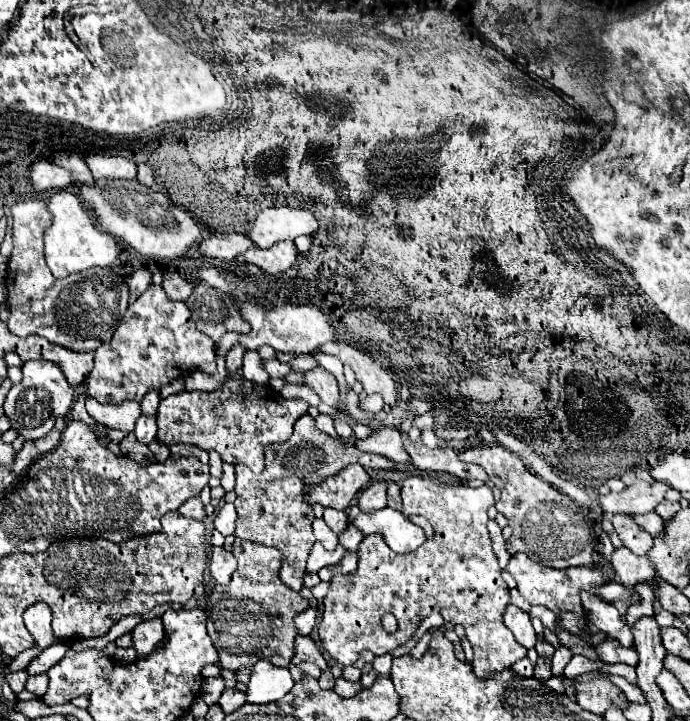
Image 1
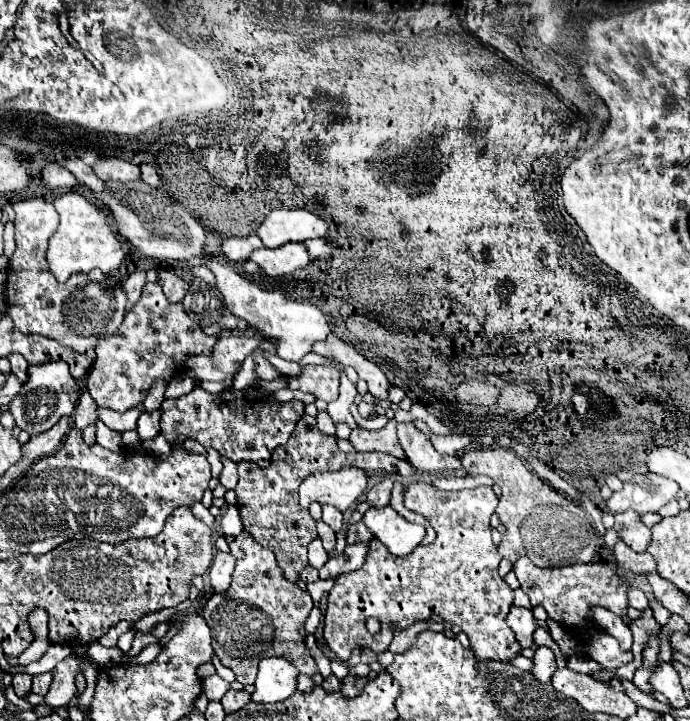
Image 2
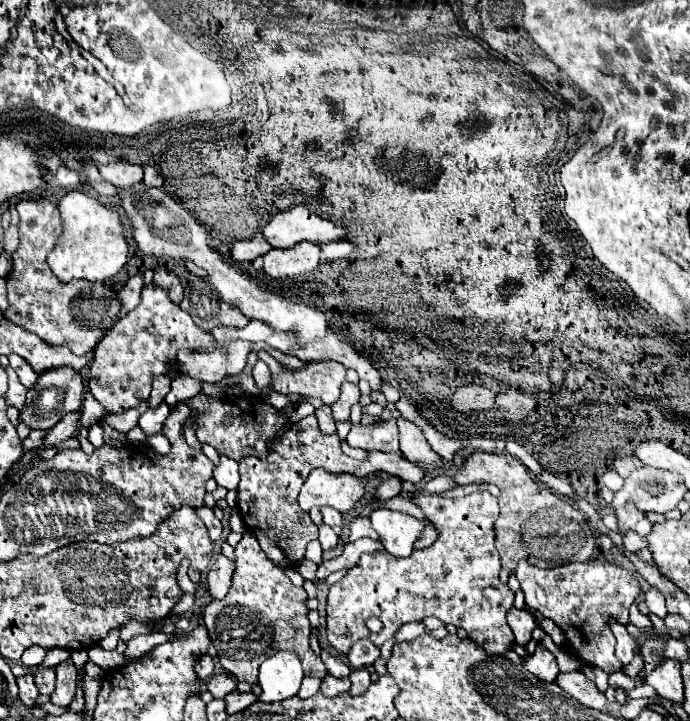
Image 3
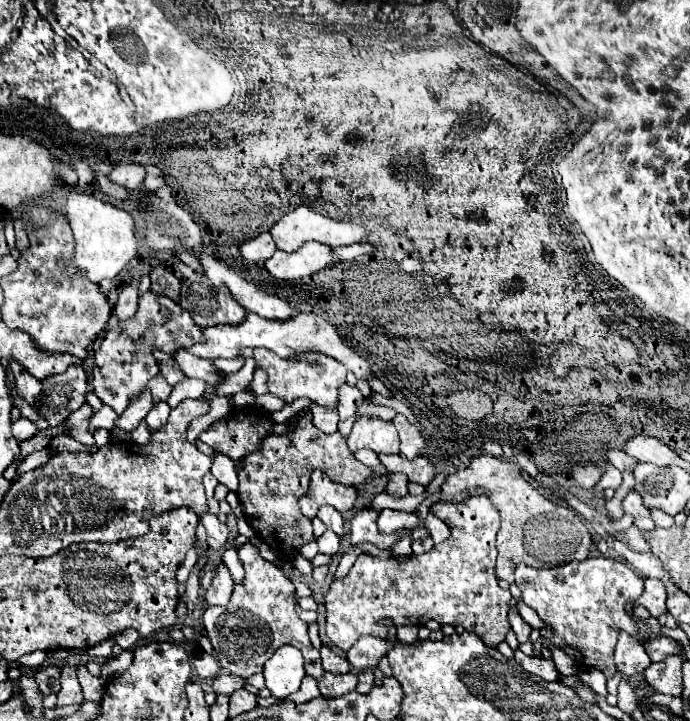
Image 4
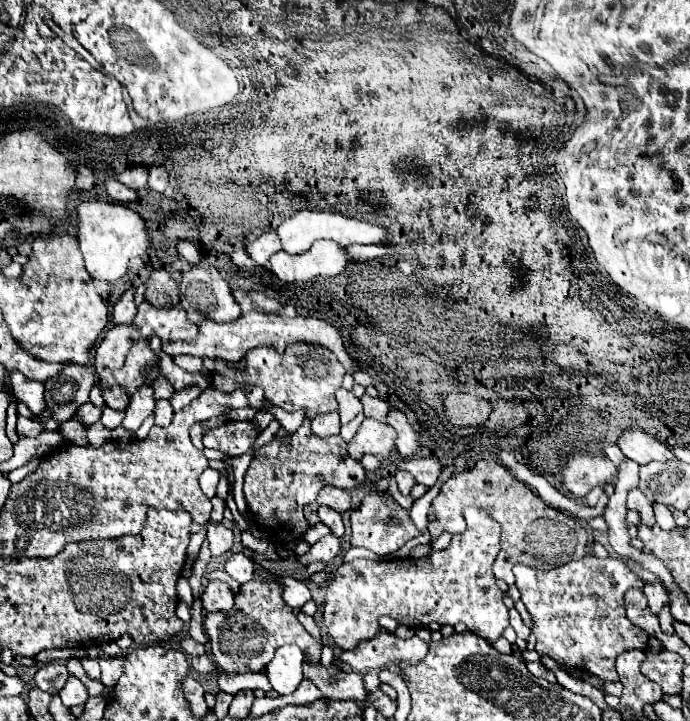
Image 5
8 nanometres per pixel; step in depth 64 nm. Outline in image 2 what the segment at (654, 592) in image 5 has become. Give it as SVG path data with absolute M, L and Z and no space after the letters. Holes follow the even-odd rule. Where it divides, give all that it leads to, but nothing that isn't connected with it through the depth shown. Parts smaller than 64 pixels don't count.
M650 598L650 608L652 608L652 612L654 612L656 622L658 622L660 626L664 626L664 624L668 622L668 618L670 618L670 612L668 612L656 598Z

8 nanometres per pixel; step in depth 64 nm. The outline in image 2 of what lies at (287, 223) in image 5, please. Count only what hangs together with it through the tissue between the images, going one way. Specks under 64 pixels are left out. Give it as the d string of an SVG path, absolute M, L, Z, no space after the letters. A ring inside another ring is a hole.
M280 208L266 216L258 228L258 236L266 248L280 248L288 242L326 238L328 224L304 208Z

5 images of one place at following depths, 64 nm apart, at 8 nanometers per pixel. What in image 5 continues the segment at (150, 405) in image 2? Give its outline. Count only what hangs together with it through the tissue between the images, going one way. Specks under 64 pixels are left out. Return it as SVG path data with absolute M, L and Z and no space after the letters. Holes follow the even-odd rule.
M158 376L158 378L152 382L152 386L154 386L154 396L156 396L156 400L160 400L160 398L170 400L172 394L174 394L172 384L170 384L164 376Z

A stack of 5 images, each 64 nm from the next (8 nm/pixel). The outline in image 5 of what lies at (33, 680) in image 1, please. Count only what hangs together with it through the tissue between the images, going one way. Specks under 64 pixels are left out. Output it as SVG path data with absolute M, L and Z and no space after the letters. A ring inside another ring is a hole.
M48 662L48 664L40 666L34 680L36 680L36 686L40 690L44 690L48 694L58 694L62 690L62 686L66 684L66 680L68 680L68 670L66 670L64 664Z

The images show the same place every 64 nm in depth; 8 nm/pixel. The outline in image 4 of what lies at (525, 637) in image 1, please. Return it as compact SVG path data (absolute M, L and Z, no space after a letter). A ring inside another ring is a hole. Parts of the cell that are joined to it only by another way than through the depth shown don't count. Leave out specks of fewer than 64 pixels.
M512 608L510 610L510 614L508 614L508 618L510 618L510 626L512 626L512 630L516 632L516 636L518 636L518 642L528 642L528 638L530 638L530 626L522 620L522 616Z

